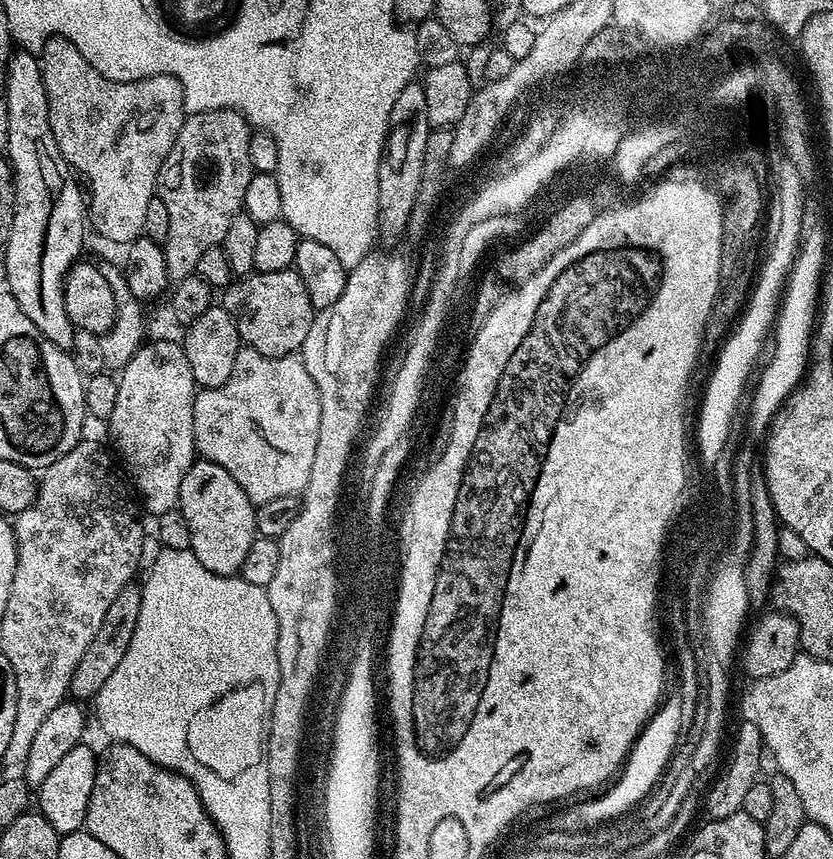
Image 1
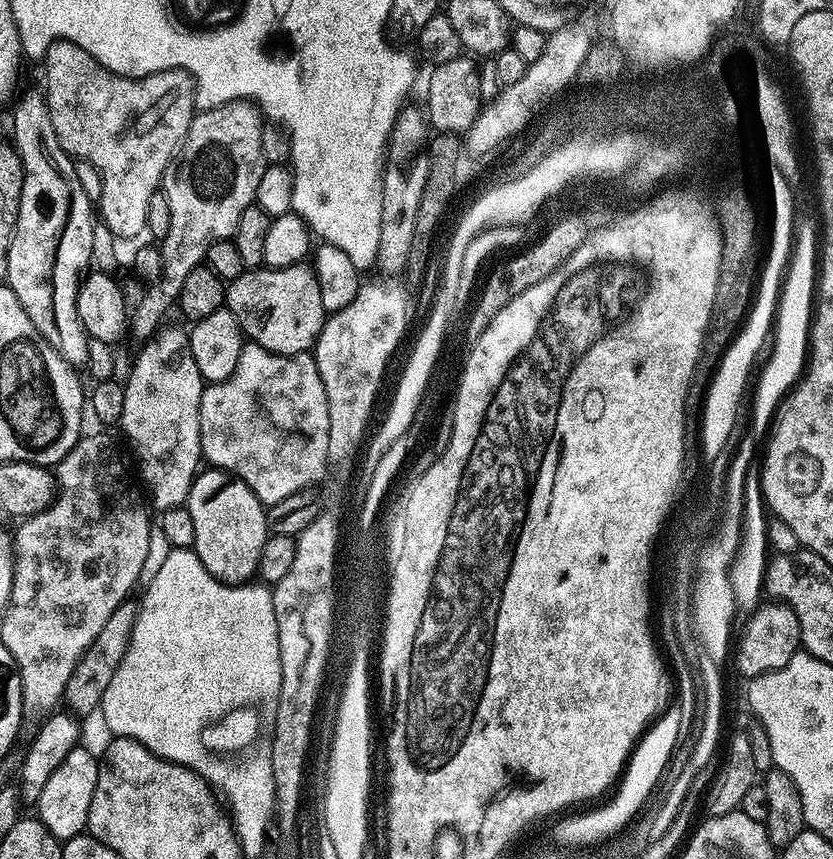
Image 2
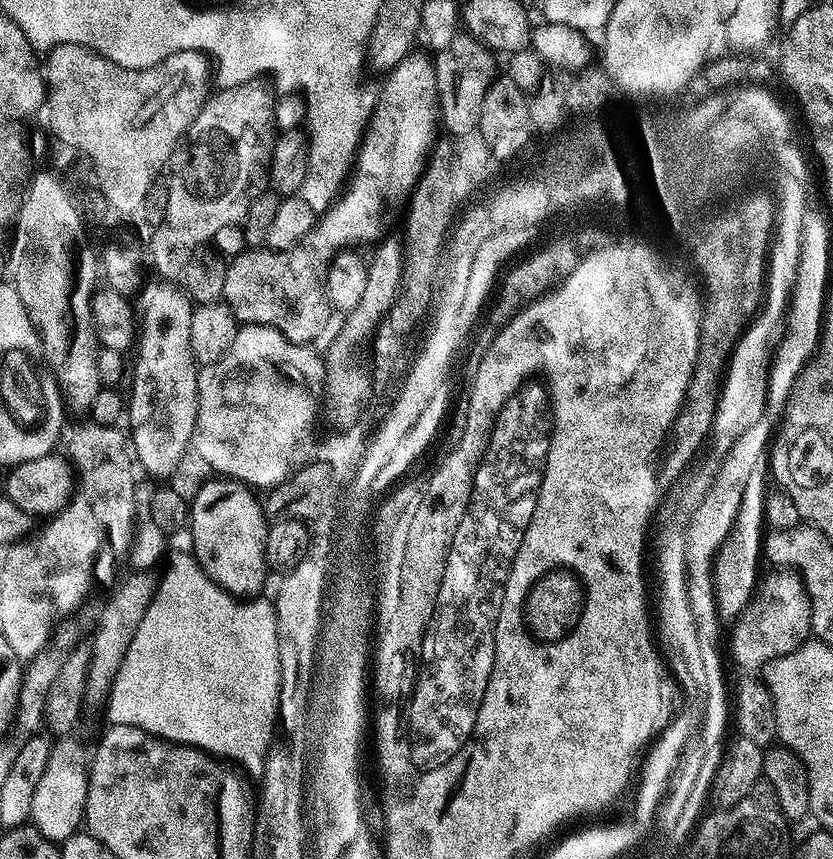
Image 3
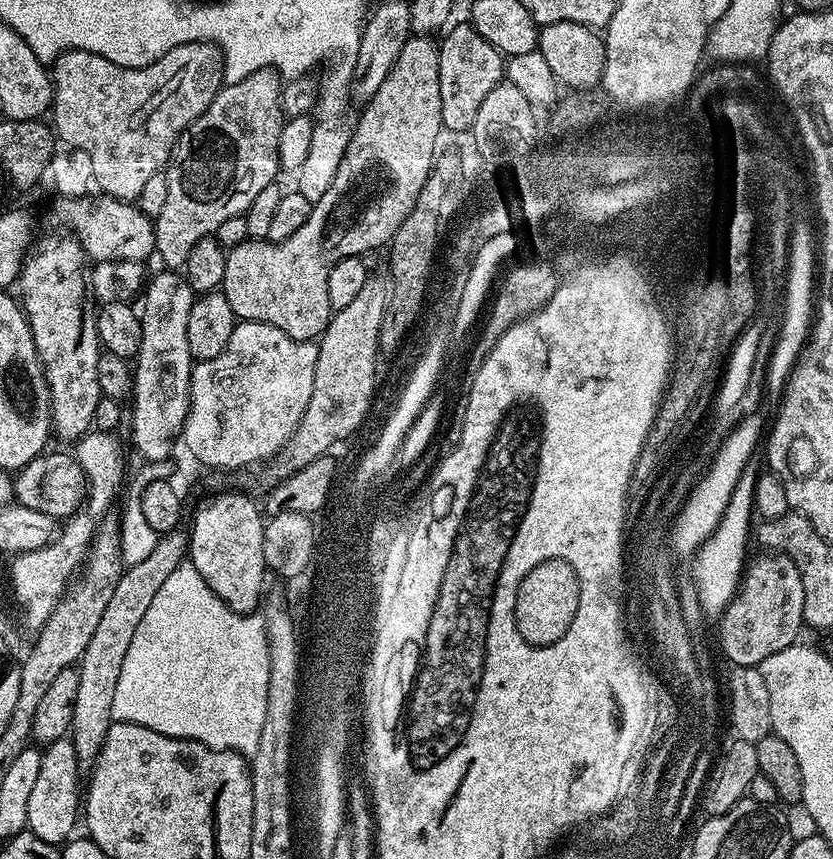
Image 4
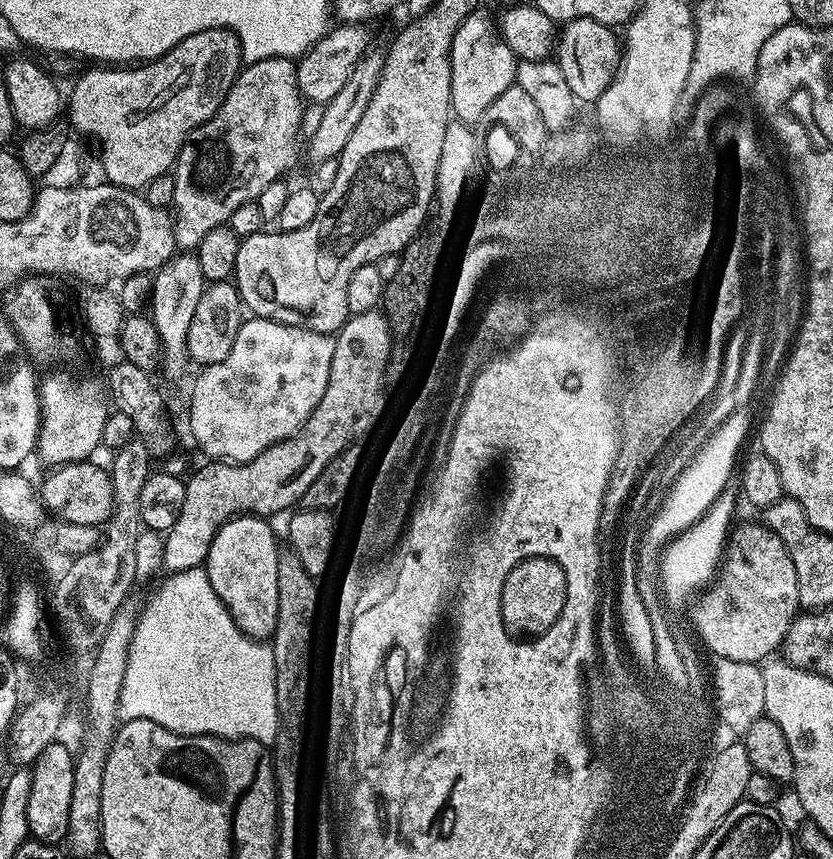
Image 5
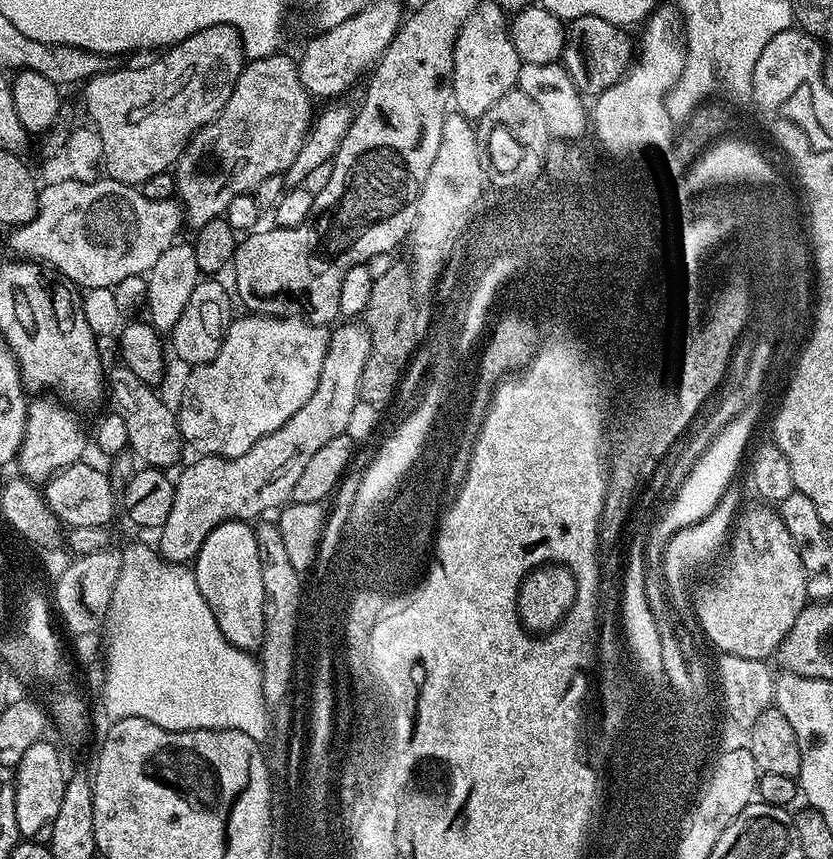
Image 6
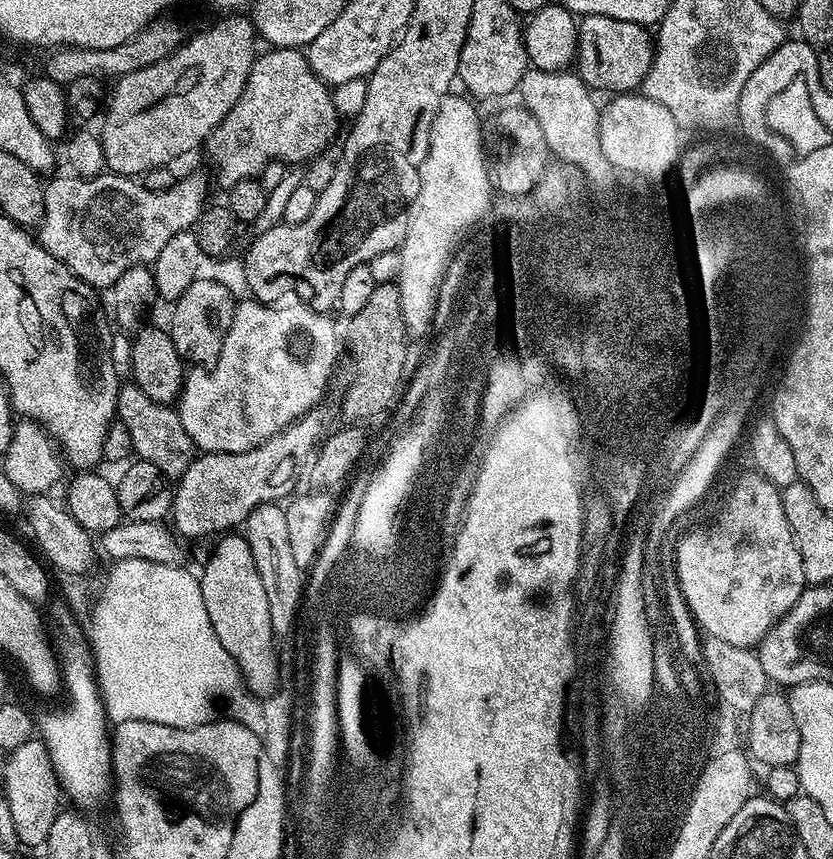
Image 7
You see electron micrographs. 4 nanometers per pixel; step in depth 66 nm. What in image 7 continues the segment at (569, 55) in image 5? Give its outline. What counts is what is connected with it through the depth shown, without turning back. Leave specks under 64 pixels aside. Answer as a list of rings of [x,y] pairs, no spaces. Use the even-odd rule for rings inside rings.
[[[585,15],[579,21],[574,68],[582,82],[597,93],[635,93],[648,77],[653,59],[654,40],[647,27],[602,16]]]

